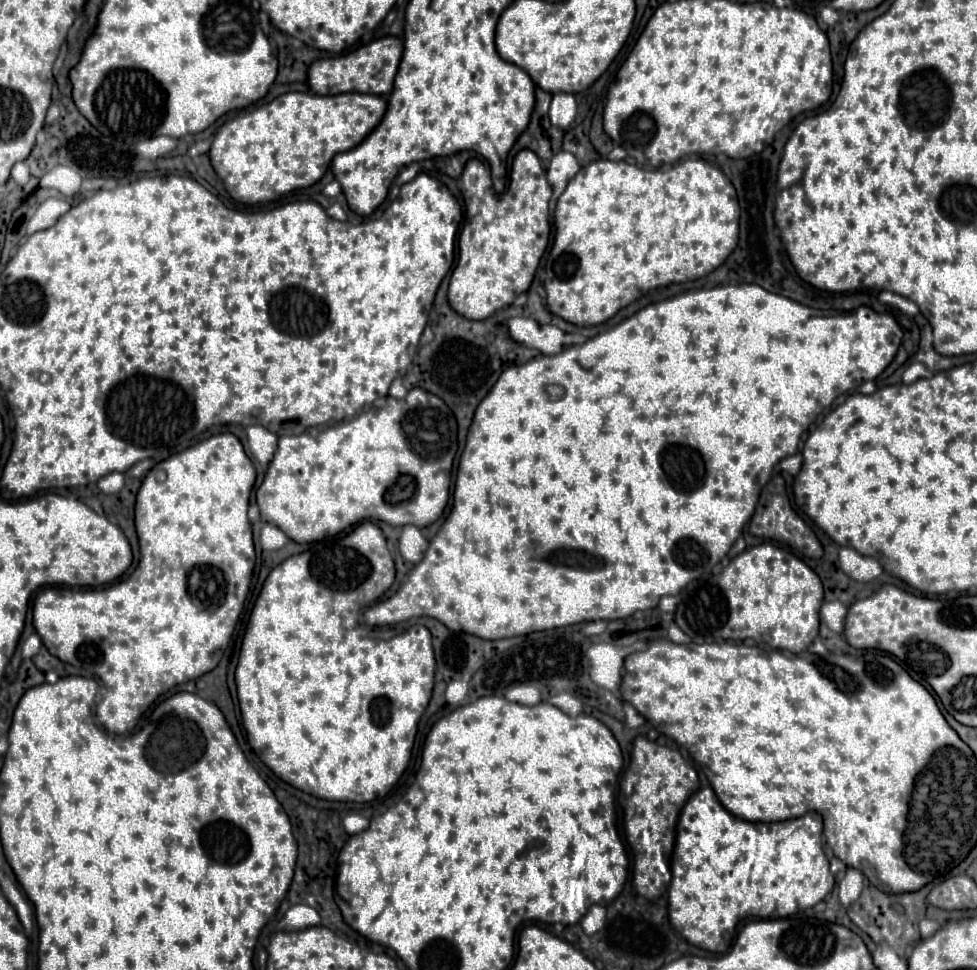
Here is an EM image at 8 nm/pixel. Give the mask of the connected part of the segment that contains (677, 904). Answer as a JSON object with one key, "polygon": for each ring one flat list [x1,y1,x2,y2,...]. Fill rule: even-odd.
{"polygon":[[700,788,696,794,692,794,686,802,686,806,682,808,678,826,676,826,676,848,674,848,674,856,672,856,672,882,670,882,670,890,668,890,668,918,672,922,672,926,694,946,710,950,710,952,726,952,732,944,732,934,736,932,736,926,740,920,752,916,792,916,798,910,806,910,810,906,816,906,818,902,822,902,830,890,834,888,835,877,830,874,830,864,822,850,822,816,818,812,808,812,800,818,792,818,792,820,782,820,782,822,748,822,742,820,738,816,732,816,716,798,716,794,712,792,712,788]]}

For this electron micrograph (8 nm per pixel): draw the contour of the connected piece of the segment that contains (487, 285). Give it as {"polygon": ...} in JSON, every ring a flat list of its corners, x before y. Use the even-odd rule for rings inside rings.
{"polygon":[[522,150,514,158,510,184,502,196,494,196,494,192,488,192,491,188,491,178,486,167,477,159,469,161,460,177,461,192,464,198,466,222,458,240,460,256,458,264,450,278,448,288,448,302,454,312,462,314,470,320,486,320,494,314,494,310,500,310,512,300,526,292,534,280,534,272,538,268,538,262,549,246,550,238,550,198,552,198,552,186,546,180,546,172,538,160,538,156,530,150]]}

